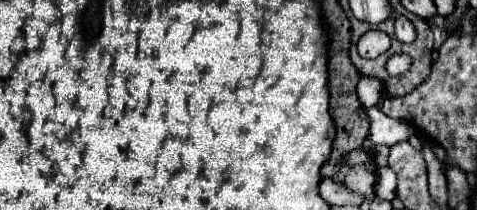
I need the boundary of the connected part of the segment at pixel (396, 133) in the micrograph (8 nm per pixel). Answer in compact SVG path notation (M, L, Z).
M377 105L367 109L367 117L369 117L369 137L367 139L375 147L379 147L379 145L393 147L395 143L405 141L415 133L415 127L411 123L387 117L385 113L379 111Z

